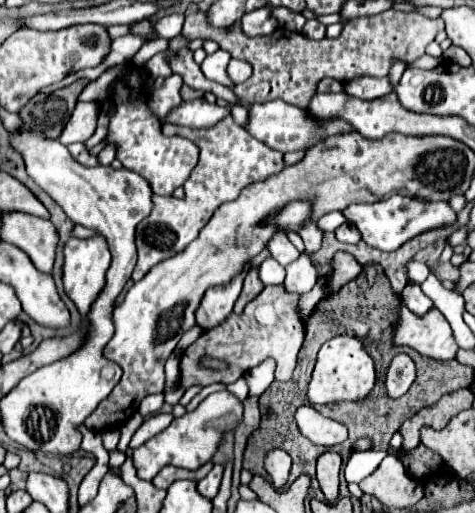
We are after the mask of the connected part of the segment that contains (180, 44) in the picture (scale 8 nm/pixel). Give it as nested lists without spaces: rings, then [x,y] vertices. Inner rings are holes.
[[[182,33],[168,41],[166,51],[168,51],[168,63],[170,63],[172,73],[178,73],[188,87],[200,89],[200,91],[210,91],[218,99],[224,99],[228,105],[244,105],[244,101],[238,99],[230,87],[220,85],[220,83],[204,77],[204,73],[200,71],[200,67],[192,59],[192,51],[188,49],[188,43],[190,43],[188,39],[182,39]]]

